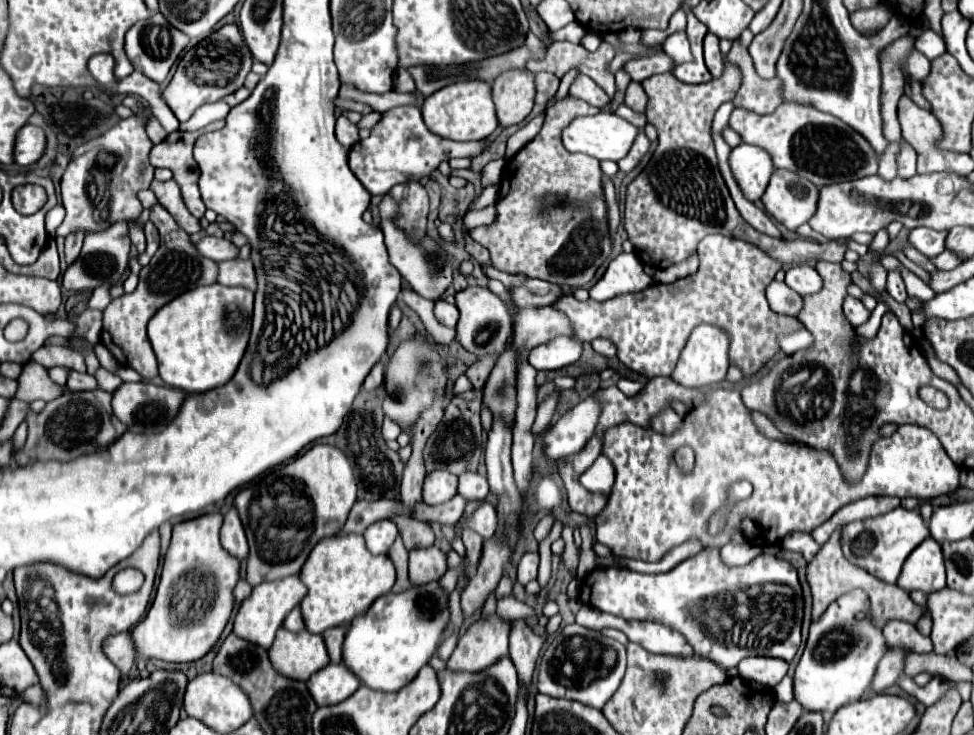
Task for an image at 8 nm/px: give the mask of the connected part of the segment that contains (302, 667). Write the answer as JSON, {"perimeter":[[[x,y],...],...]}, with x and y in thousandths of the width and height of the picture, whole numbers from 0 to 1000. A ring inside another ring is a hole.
{"perimeter":[[[292,853],[285,856],[275,891],[279,907],[302,927],[314,927],[339,902],[331,864],[322,864],[318,859],[300,861]]]}

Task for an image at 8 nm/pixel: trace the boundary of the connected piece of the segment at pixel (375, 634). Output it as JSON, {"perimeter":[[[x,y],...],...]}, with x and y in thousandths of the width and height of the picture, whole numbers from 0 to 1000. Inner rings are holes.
{"perimeter":[[[448,790],[423,799],[415,807],[396,807],[388,812],[372,837],[363,839],[359,856],[355,859],[351,902],[363,913],[372,932],[380,937],[409,940],[421,929],[437,902],[446,910],[458,907],[446,886],[450,883],[454,859],[460,848],[460,810]]]}

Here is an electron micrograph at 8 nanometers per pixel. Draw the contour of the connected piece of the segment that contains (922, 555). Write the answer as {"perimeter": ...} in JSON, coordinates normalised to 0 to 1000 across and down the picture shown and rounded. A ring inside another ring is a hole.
{"perimeter":[[[957,731],[949,733],[934,752],[934,761],[930,761],[920,796],[930,804],[945,801],[949,807],[959,807],[971,799],[967,747]]]}

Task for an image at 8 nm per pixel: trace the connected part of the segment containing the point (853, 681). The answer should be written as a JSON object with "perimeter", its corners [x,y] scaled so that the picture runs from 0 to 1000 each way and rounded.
{"perimeter":[[[879,801],[860,812],[844,842],[834,848],[828,883],[815,913],[815,951],[828,967],[856,970],[864,959],[885,951],[891,940],[899,905],[912,883],[906,859],[893,848],[893,839],[879,839],[883,831],[889,831],[891,823],[891,810]]]}

